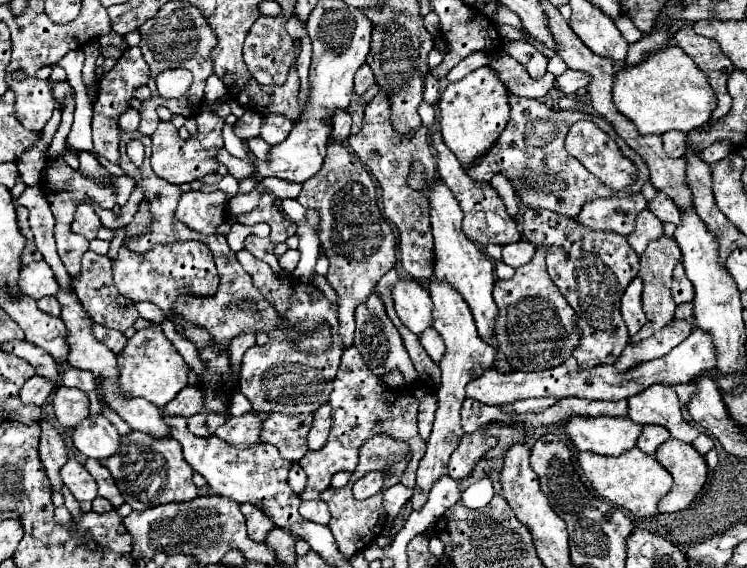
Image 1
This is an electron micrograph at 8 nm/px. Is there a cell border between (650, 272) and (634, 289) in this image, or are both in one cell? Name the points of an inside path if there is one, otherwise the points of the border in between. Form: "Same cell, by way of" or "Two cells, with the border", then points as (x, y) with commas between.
Two cells, with the border (630, 336), (634, 336), (646, 322), (646, 314), (642, 305), (644, 284), (642, 278), (638, 275)

